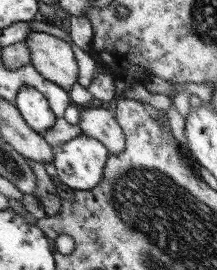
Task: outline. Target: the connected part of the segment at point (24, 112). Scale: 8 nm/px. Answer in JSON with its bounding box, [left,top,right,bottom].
[16,86,58,134]

